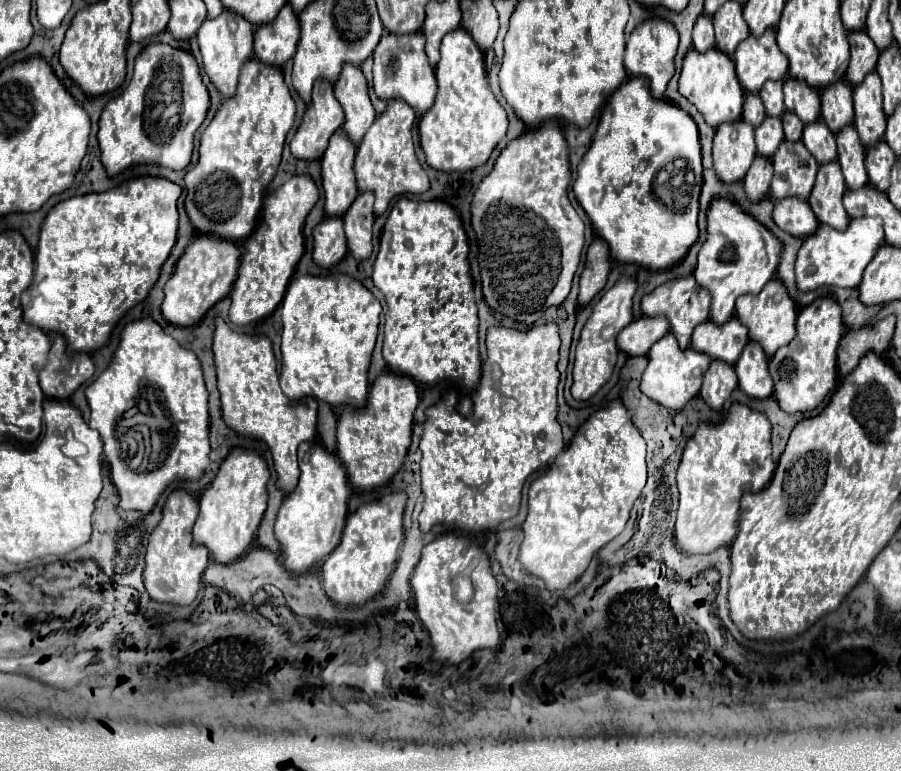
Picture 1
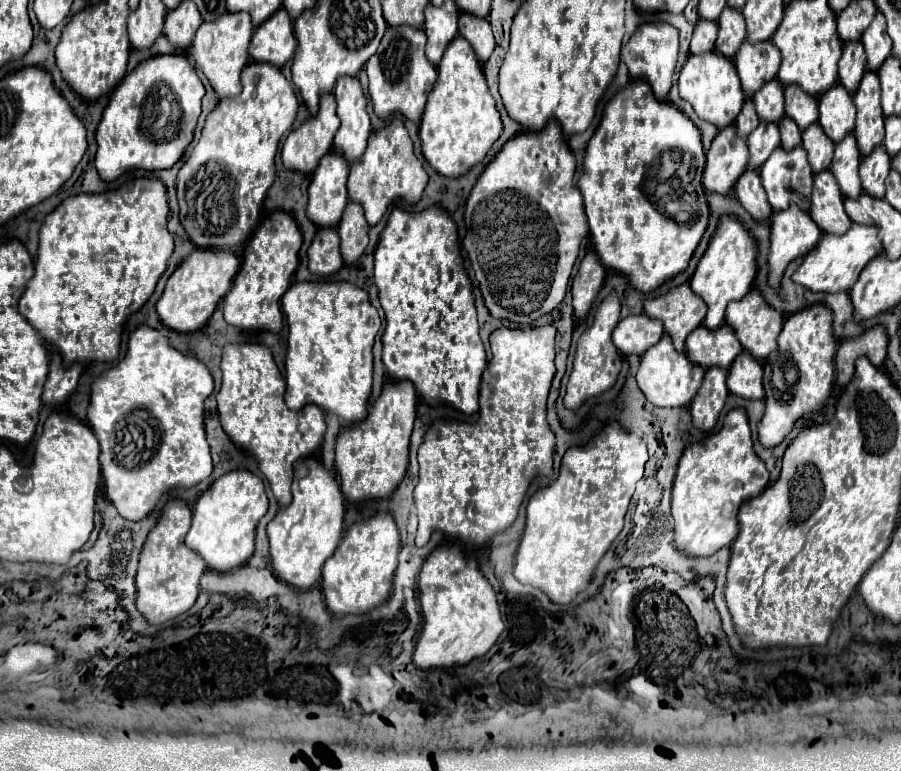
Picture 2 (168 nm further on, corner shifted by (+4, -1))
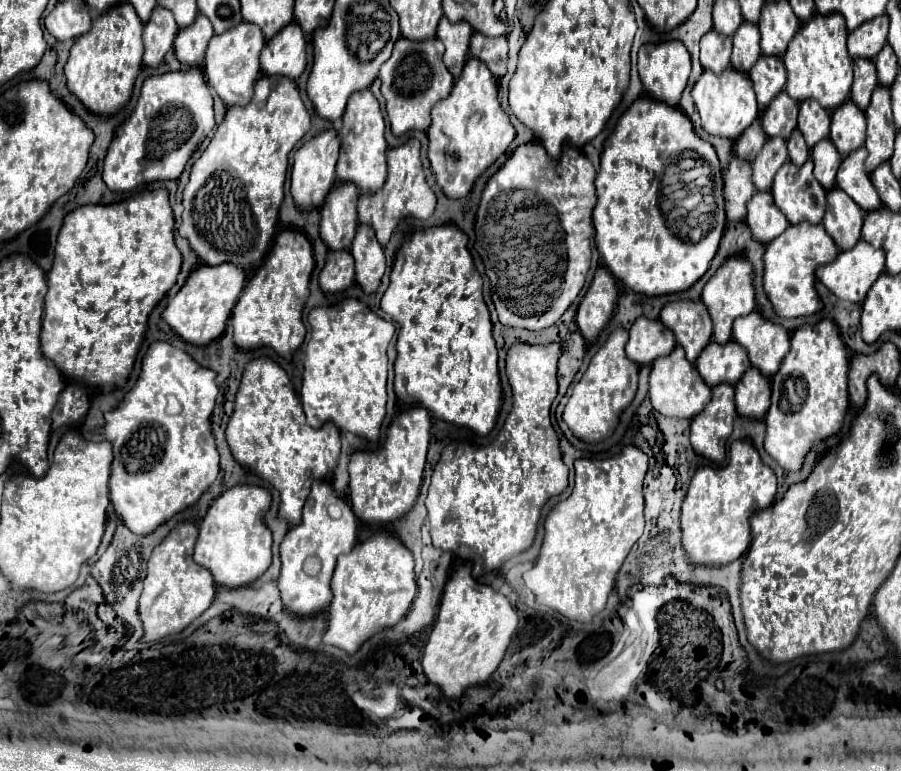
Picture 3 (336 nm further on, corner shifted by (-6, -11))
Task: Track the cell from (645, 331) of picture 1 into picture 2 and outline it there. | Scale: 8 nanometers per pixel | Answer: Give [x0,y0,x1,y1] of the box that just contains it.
[613,315,663,355]

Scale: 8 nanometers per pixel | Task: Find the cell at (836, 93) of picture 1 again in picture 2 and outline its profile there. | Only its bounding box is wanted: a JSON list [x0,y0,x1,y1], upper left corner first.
[819,85,855,143]

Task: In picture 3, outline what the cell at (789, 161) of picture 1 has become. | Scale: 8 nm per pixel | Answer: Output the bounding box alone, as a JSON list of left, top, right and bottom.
[771,159,827,223]

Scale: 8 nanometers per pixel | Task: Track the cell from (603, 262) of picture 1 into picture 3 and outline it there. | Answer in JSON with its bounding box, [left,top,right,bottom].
[577,267,617,341]

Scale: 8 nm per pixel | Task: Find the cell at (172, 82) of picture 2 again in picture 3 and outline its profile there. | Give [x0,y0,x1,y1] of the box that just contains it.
[103,67,213,191]

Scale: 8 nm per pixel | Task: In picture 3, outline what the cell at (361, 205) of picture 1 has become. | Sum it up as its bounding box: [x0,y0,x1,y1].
[351,223,385,293]

